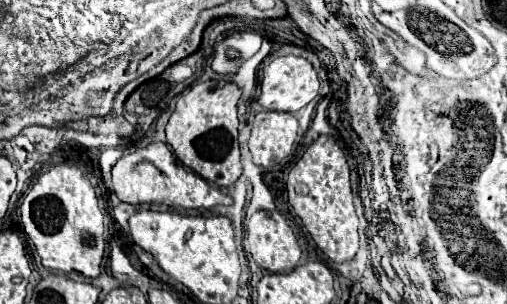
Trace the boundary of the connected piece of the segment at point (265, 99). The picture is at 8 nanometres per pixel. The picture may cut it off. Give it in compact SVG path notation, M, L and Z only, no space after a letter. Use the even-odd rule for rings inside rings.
M296 55L276 57L268 65L264 65L262 73L264 75L260 81L258 103L264 109L294 113L294 111L302 109L304 105L308 105L318 95L318 75L316 75L314 67L304 57L296 57Z

